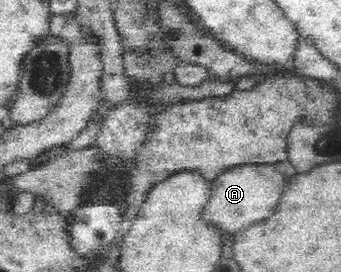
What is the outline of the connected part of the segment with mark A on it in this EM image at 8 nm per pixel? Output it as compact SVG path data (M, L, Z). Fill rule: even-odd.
M274 164L234 166L211 182L210 197L201 218L214 227L237 233L273 215L283 199L285 183L286 177Z

